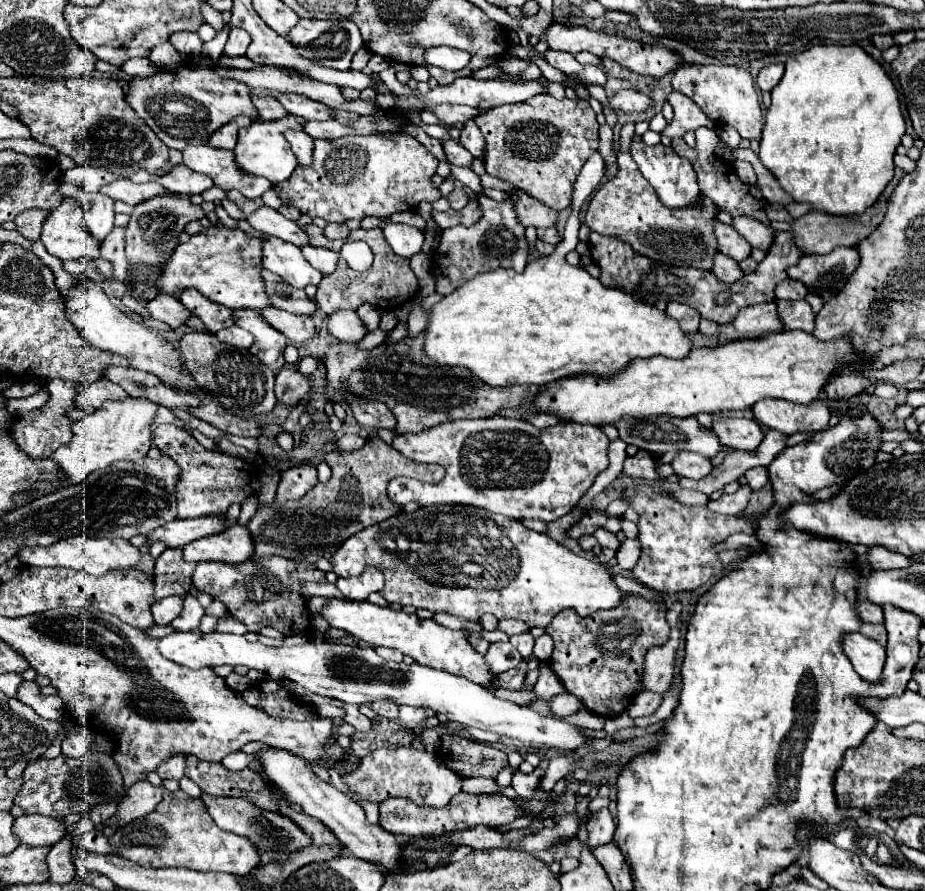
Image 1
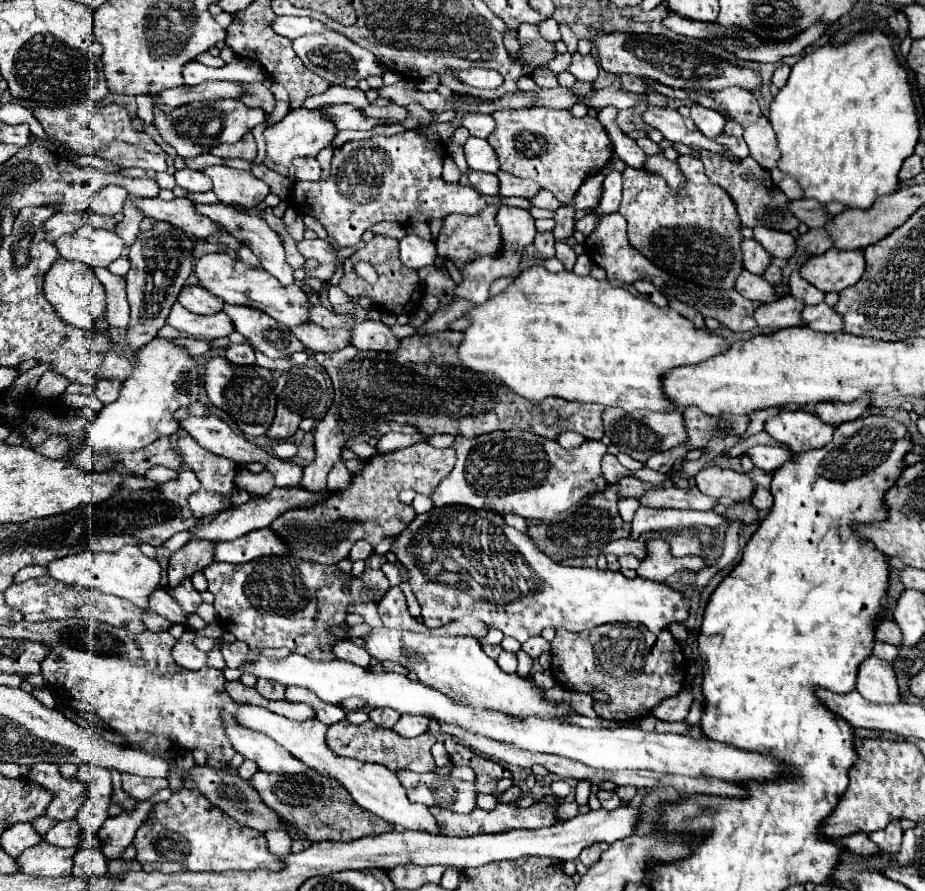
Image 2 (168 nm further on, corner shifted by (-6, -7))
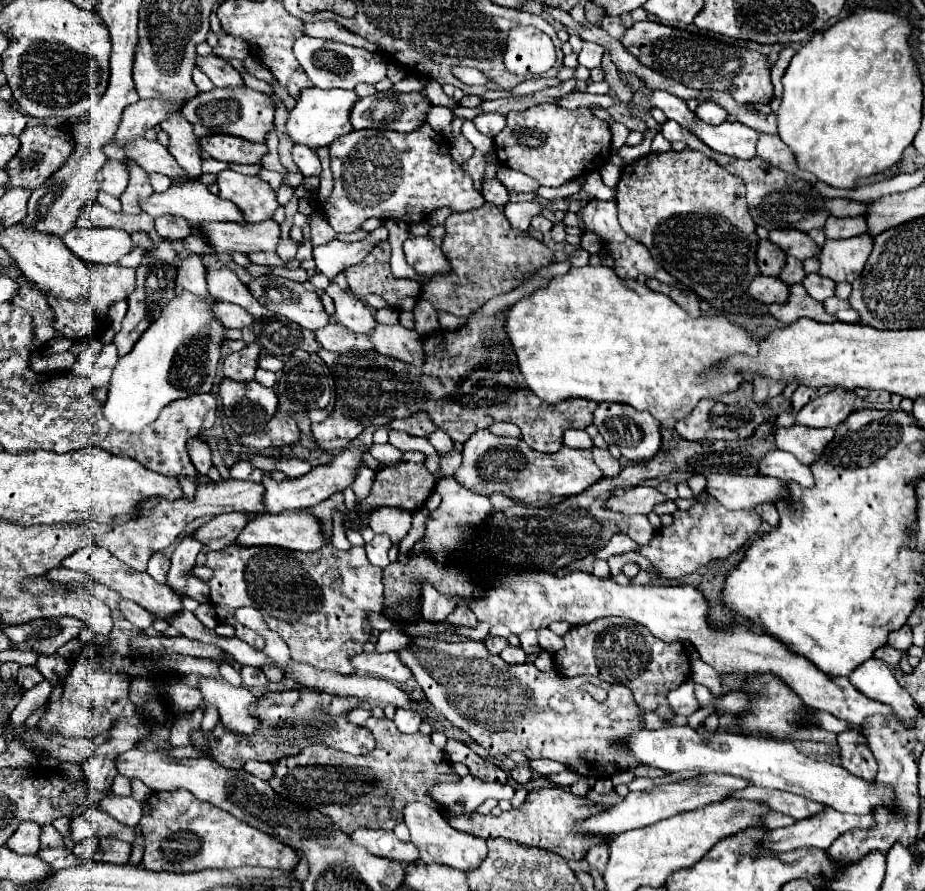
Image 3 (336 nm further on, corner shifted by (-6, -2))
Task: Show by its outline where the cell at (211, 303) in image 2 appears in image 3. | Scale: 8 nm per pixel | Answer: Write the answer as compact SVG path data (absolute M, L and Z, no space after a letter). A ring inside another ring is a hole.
M193 254L191 258L181 262L181 270L177 270L177 294L183 294L183 290L199 296L209 298L207 290L207 270L203 266L201 256Z

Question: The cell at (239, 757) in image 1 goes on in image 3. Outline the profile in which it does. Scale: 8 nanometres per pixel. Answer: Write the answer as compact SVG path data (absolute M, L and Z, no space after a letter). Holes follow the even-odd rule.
M247 760L243 766L249 774L267 780L269 776L273 776L273 766L269 762L257 762L257 760Z

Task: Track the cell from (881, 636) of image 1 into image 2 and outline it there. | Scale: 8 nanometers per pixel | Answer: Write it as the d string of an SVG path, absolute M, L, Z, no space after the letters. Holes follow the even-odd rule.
M877 641L877 643L875 643L875 649L873 649L873 655L879 657L879 659L885 659L885 661L889 661L889 663L893 663L893 661L899 659L899 647Z

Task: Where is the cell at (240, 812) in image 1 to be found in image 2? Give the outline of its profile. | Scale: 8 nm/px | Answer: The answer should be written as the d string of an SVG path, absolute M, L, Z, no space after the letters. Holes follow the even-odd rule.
M269 831L267 835L267 841L269 841L269 851L277 857L285 857L291 853L291 843L293 839L285 833L285 831Z

